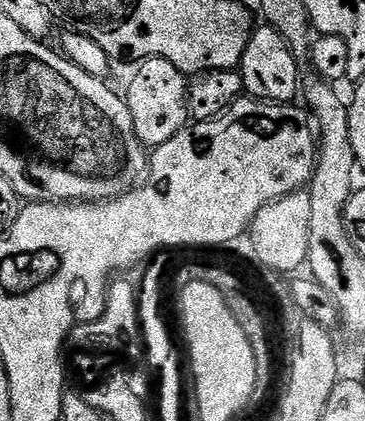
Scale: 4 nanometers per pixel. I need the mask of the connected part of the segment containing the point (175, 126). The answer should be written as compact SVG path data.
M150 57L135 69L138 70L130 81L130 90L124 93L124 100L132 115L132 127L136 127L140 143L147 147L157 147L168 143L168 139L185 129L190 121L186 102L188 77L176 67L172 67L168 59L159 57Z

